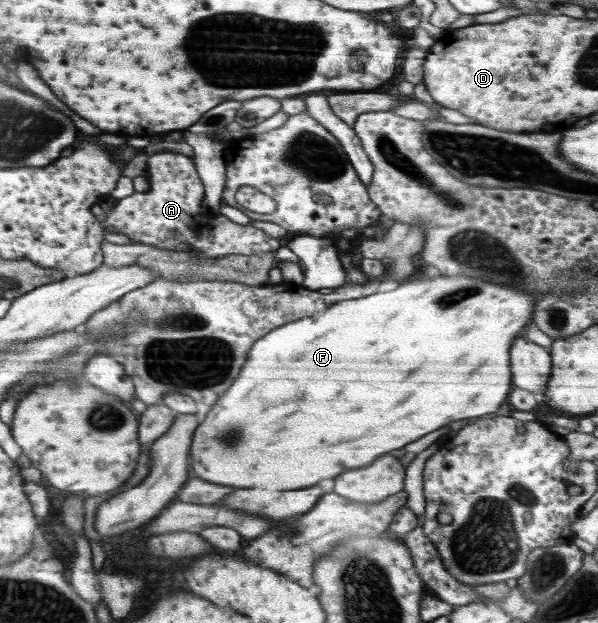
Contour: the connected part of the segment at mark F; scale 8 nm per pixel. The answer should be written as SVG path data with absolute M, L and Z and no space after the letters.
M441 274L433 279L403 282L396 288L383 288L373 295L367 295L360 299L347 299L345 302L335 303L329 309L317 312L313 317L313 323L311 323L311 319L299 319L297 323L287 323L281 329L267 333L265 339L258 339L251 346L247 361L241 367L241 373L235 379L235 383L221 395L221 403L217 401L213 405L213 409L207 413L207 417L203 419L203 423L198 425L190 445L191 469L194 469L197 477L211 481L211 483L219 483L219 485L245 487L245 489L259 485L269 491L303 489L303 487L315 485L323 479L337 477L339 473L345 471L345 461L347 461L347 469L365 467L365 465L373 463L379 455L385 455L391 449L401 449L403 445L423 437L425 433L437 431L451 421L493 413L493 411L497 411L497 407L501 407L505 403L507 395L510 395L509 391L513 390L509 348L515 339L522 336L521 330L525 328L525 325L533 323L535 299L537 299L535 294L525 292L514 285L511 288L511 285L489 283L464 275L451 277Z

